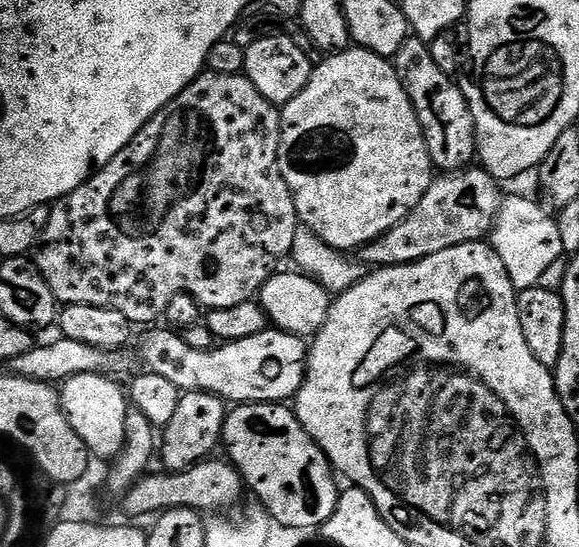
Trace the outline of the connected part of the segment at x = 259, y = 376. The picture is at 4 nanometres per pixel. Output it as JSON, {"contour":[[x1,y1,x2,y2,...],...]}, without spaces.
{"contour":[[171,329,151,331,139,347,144,368,173,381,180,392,204,391,231,405,240,403,286,404,298,395,307,376,309,347,300,336,268,329,241,341,216,345,209,351,185,345,182,334]]}

